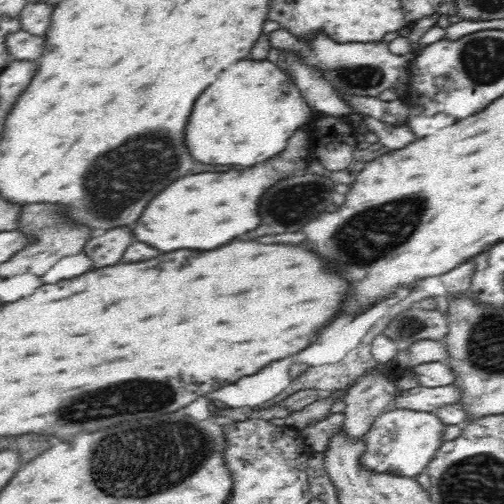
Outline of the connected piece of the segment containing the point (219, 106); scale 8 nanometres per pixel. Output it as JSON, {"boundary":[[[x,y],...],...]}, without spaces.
{"boundary":[[[240,60],[228,66],[220,78],[204,92],[204,98],[196,102],[192,122],[188,124],[188,148],[196,160],[206,164],[254,166],[282,152],[288,146],[292,134],[315,118],[312,107],[306,102],[290,76],[270,60]]]}

